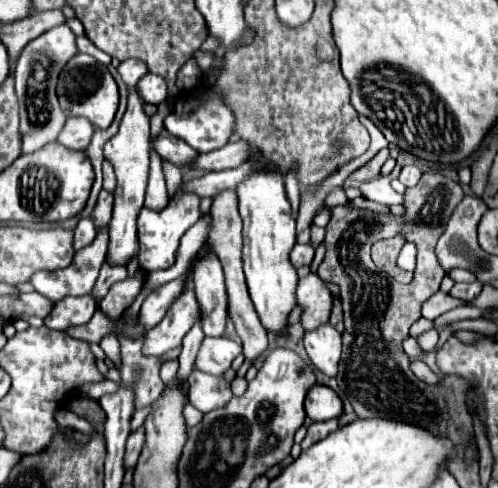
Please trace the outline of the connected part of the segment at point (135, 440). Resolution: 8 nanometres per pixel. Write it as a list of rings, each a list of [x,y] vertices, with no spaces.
[[[140,427],[136,433],[130,435],[128,443],[126,443],[126,453],[124,453],[124,469],[130,469],[136,465],[140,451],[142,451],[142,443],[144,443],[144,427]]]

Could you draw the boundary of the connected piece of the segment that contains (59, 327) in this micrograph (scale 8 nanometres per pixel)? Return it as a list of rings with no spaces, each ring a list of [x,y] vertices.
[[[90,295],[84,297],[70,297],[54,303],[54,311],[44,319],[44,325],[54,331],[66,331],[68,327],[84,325],[90,321],[96,303]]]

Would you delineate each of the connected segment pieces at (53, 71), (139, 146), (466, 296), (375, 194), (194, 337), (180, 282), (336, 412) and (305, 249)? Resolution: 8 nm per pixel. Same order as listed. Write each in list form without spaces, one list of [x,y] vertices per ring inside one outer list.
[[[64,23],[58,27],[48,29],[40,37],[32,39],[18,63],[16,63],[16,95],[20,103],[20,131],[22,131],[22,153],[38,151],[38,147],[44,147],[50,141],[56,141],[58,133],[62,131],[66,123],[66,115],[58,105],[56,99],[56,83],[58,75],[64,69],[64,65],[78,53],[76,47],[76,35],[72,29]]]
[[[126,59],[118,67],[124,83],[130,89],[128,97],[128,109],[122,117],[118,133],[104,145],[104,157],[112,163],[114,173],[118,177],[118,187],[114,193],[114,213],[110,221],[110,247],[108,247],[108,263],[110,265],[128,265],[132,257],[138,255],[138,235],[136,235],[136,219],[138,211],[144,205],[144,191],[148,183],[148,171],[150,171],[150,159],[148,159],[148,139],[150,139],[150,117],[144,113],[144,103],[136,93],[136,83],[140,77],[148,73],[146,63],[138,59]]]
[[[474,281],[474,283],[456,283],[450,291],[452,297],[460,297],[464,301],[472,301],[474,297],[478,297],[478,293],[482,291],[482,283]]]
[[[396,164],[390,175],[380,176],[378,179],[372,179],[368,183],[362,183],[360,185],[360,191],[362,191],[362,197],[374,201],[374,203],[380,203],[380,205],[394,205],[394,203],[402,203],[402,195],[396,193],[391,187],[391,181],[394,178],[398,178],[400,169],[402,166]]]
[[[200,317],[194,321],[194,327],[190,333],[186,333],[184,337],[184,343],[182,343],[182,353],[180,353],[180,369],[178,369],[178,375],[174,377],[174,381],[184,381],[188,379],[188,375],[192,373],[194,369],[194,359],[196,359],[196,353],[202,345],[202,339],[204,339],[204,331],[202,331],[202,325],[200,325]]]
[[[180,277],[176,281],[170,281],[166,285],[162,285],[156,293],[150,293],[144,299],[142,309],[140,309],[140,321],[146,325],[146,329],[160,323],[160,319],[166,315],[166,311],[174,303],[174,297],[180,297],[184,289],[186,289],[184,279]]]
[[[316,383],[306,393],[304,409],[312,421],[328,421],[342,415],[342,401],[336,395],[336,391]]]
[[[296,243],[294,245],[294,249],[292,249],[292,253],[290,253],[290,261],[292,261],[292,265],[296,267],[296,269],[300,269],[300,267],[304,267],[304,265],[312,265],[312,259],[314,259],[314,249],[312,249],[312,245],[300,245],[300,243]]]

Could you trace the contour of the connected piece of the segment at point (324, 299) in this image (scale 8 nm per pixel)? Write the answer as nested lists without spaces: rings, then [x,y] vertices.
[[[310,273],[308,277],[300,279],[296,297],[298,297],[298,305],[304,307],[302,327],[306,331],[314,331],[330,319],[334,295],[318,275]]]

